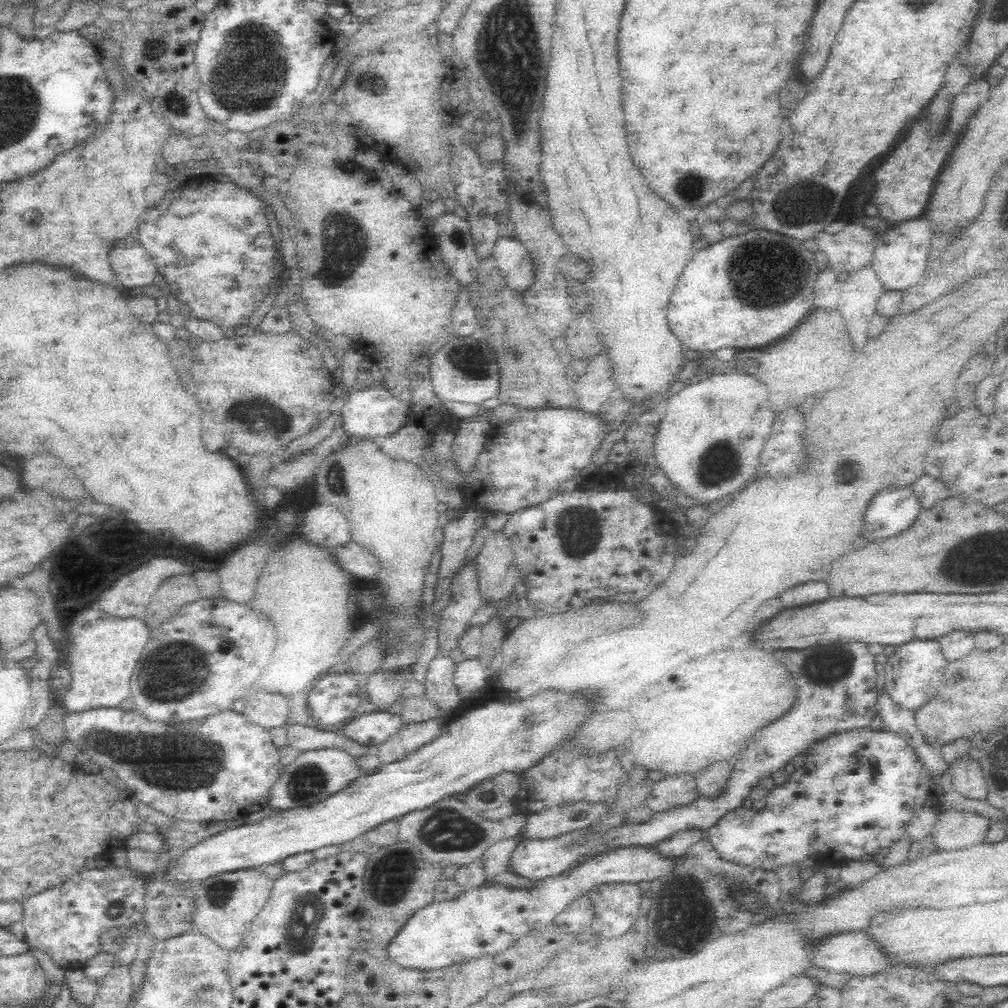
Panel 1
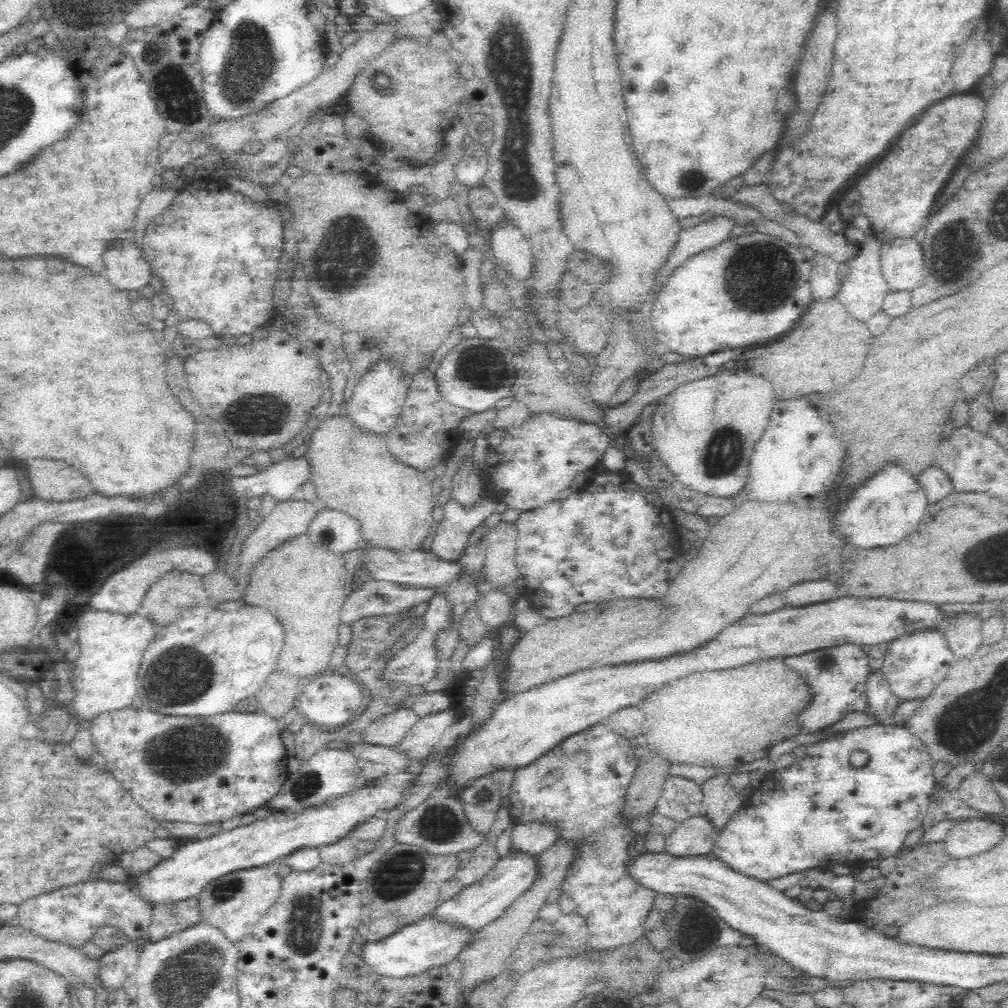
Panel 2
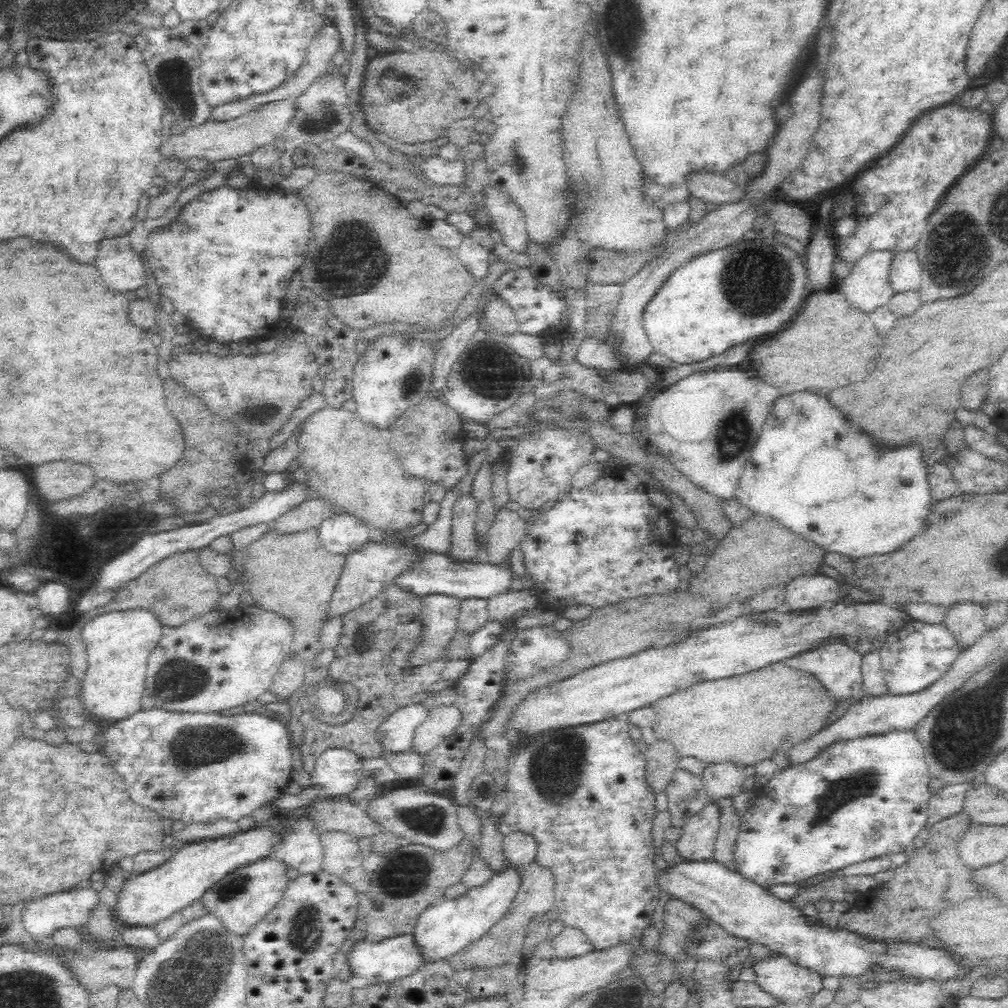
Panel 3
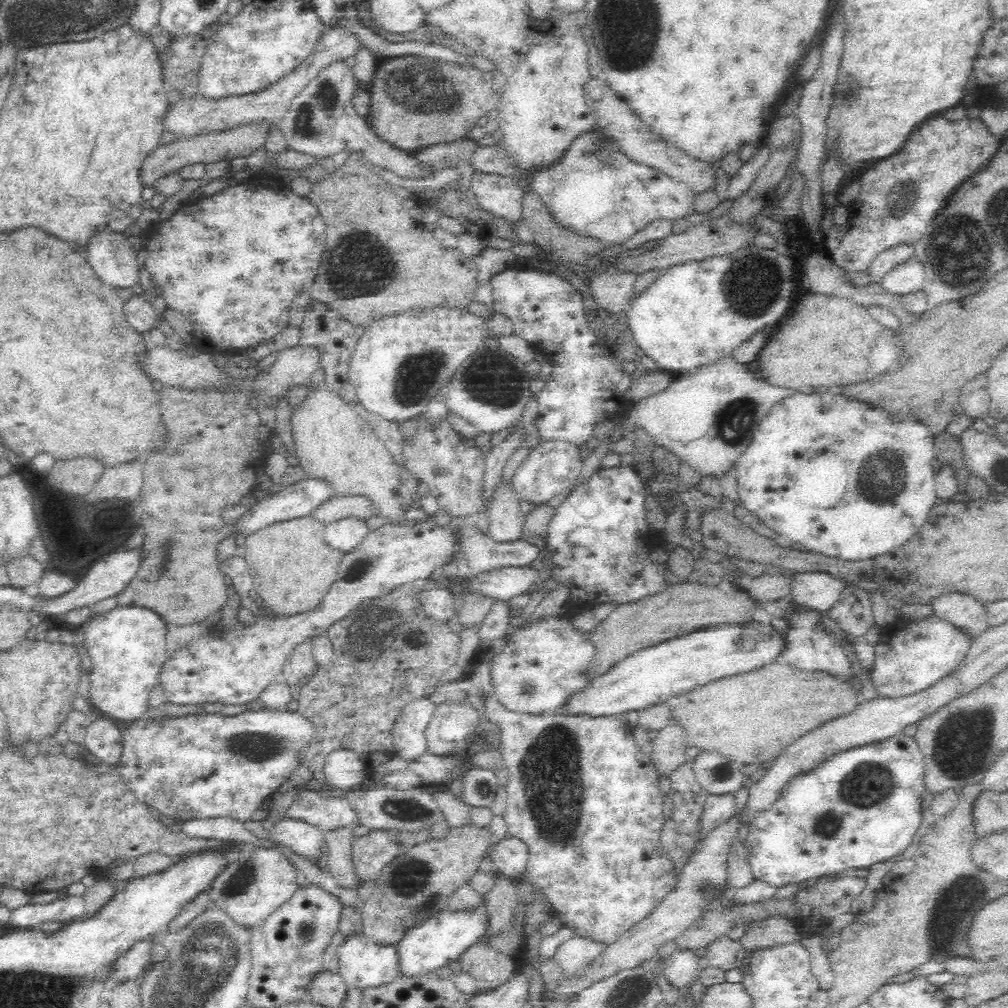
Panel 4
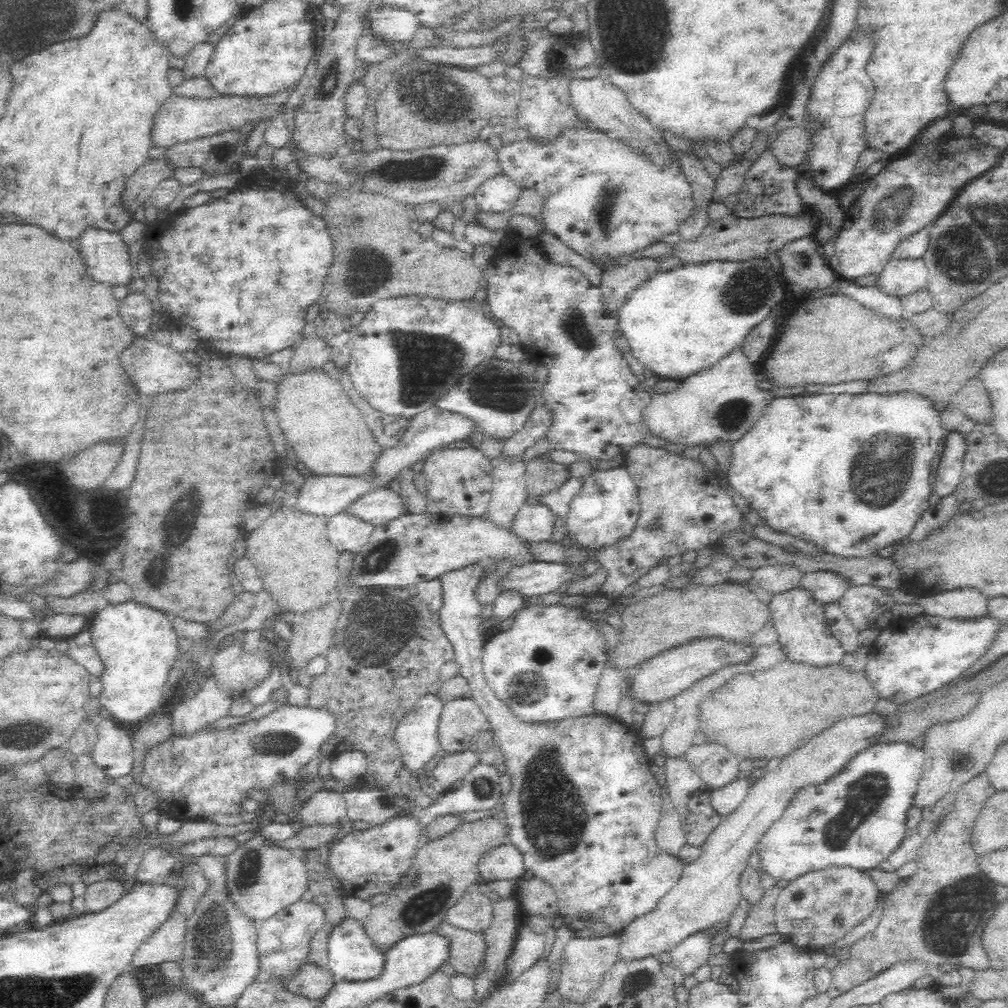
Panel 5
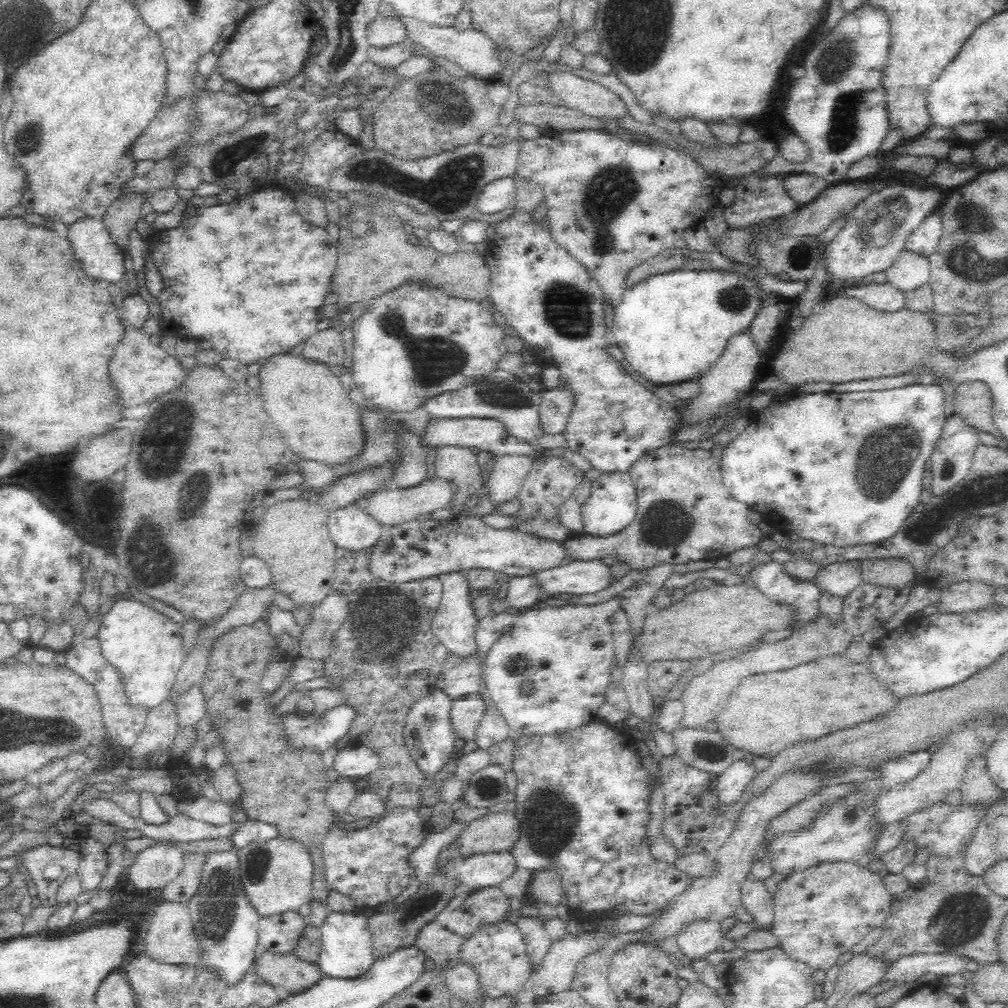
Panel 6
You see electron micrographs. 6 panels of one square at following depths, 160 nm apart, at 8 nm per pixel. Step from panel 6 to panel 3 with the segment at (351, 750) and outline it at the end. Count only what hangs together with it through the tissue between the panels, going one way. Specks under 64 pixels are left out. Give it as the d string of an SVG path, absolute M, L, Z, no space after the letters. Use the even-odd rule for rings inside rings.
M326 749L322 754L316 757L310 774L310 784L308 786L301 786L303 789L310 786L318 790L318 800L331 800L336 796L348 796L358 788L358 783L362 782L367 776L368 772L363 769L362 758L357 754L352 754L346 749Z

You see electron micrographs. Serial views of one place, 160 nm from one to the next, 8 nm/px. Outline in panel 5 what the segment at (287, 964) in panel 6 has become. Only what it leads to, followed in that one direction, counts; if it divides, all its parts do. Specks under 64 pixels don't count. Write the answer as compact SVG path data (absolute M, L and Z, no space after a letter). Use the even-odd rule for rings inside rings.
M306 963L303 969L285 984L285 988L320 1003L330 994L336 981L338 979L328 967Z

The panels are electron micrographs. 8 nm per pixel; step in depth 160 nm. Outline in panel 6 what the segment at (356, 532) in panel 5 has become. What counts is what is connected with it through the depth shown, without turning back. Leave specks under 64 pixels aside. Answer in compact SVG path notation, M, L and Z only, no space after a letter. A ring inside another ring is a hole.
M358 505L336 509L327 518L330 538L339 550L354 552L370 548L383 530L383 526Z

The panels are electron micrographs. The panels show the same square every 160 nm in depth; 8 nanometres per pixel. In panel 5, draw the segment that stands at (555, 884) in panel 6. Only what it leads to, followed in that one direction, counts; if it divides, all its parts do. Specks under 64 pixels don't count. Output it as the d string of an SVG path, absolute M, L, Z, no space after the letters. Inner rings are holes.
M538 877L525 881L519 878L516 882L516 895L519 898L522 915L554 918L558 915L558 901L554 889Z

